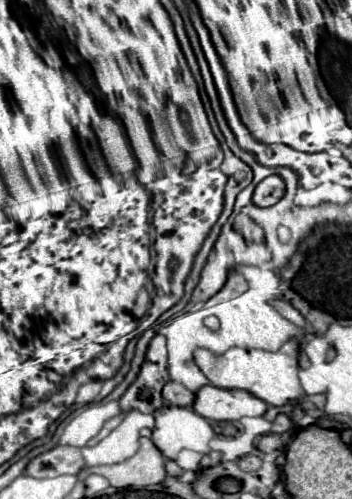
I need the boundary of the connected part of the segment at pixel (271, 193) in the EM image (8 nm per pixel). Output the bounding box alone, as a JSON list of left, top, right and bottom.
[254,174,286,206]

